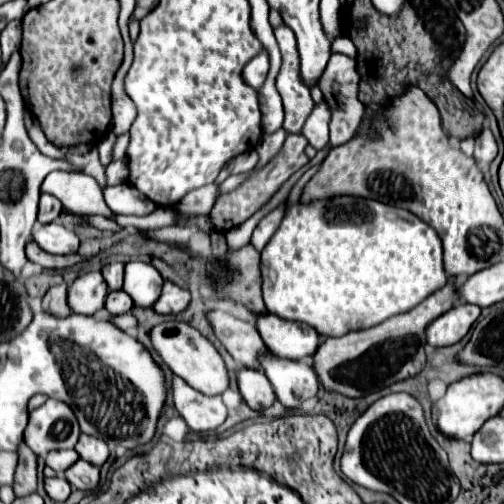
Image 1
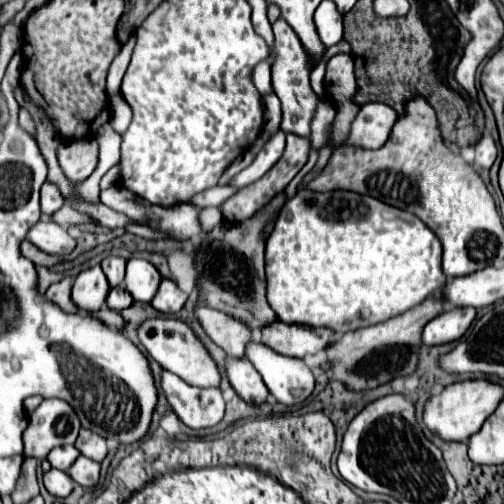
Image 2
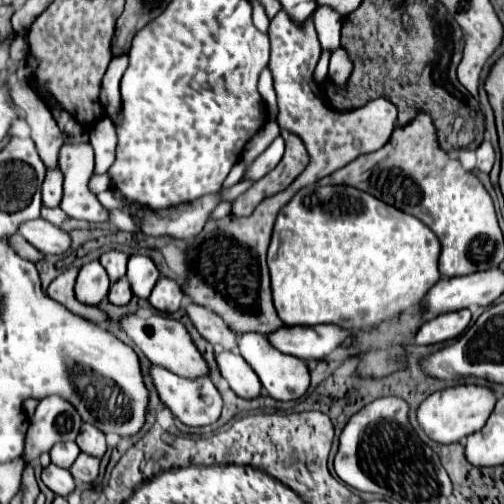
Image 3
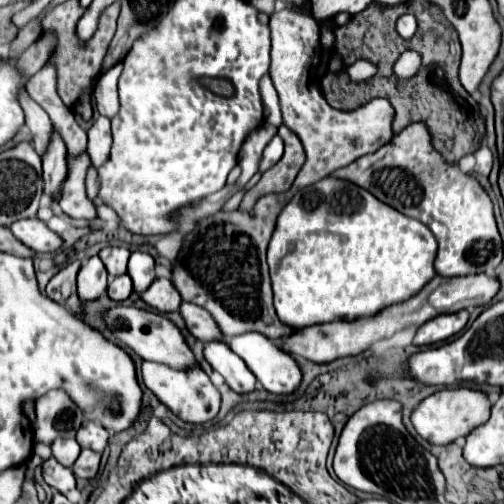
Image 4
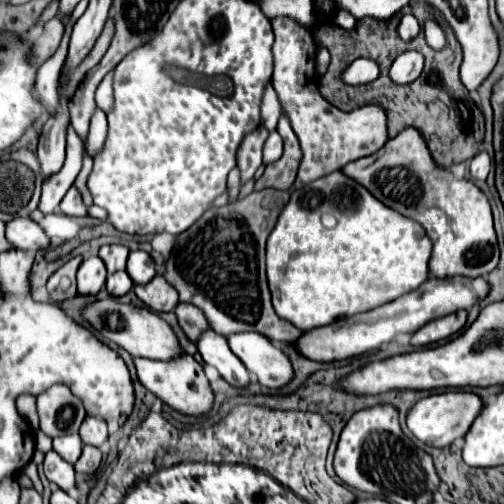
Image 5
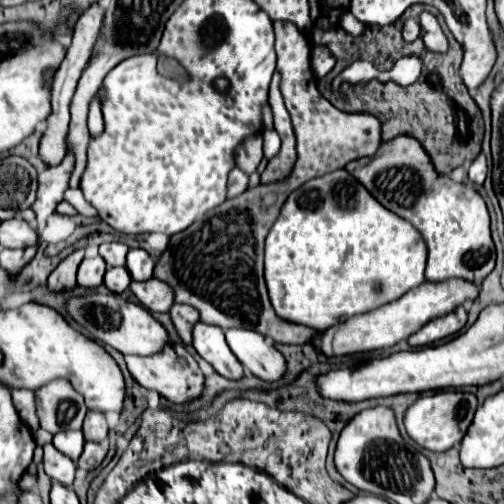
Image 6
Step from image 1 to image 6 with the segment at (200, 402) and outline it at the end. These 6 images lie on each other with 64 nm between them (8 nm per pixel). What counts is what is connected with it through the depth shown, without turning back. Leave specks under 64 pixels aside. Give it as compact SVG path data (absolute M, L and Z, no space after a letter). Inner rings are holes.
M166 344L160 352L152 354L152 356L136 356L136 354L126 354L124 362L132 374L132 378L148 388L148 390L156 390L158 394L162 394L164 398L168 398L170 402L182 404L188 402L192 398L196 398L202 392L202 384L204 384L204 374L198 368L196 360L184 350L184 346L178 344L178 354L176 354L176 346L174 344Z

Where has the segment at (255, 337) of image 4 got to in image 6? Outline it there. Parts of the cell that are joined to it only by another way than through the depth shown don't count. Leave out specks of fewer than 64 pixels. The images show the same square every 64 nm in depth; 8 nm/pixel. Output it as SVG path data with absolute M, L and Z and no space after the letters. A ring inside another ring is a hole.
M228 328L224 334L232 354L248 372L262 380L278 380L284 374L284 356L264 336L246 328Z

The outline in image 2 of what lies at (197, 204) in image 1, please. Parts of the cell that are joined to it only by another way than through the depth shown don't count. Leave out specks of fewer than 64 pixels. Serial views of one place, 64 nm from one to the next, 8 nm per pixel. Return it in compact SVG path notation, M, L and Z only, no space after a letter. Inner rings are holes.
M216 186L216 188L210 188L208 192L202 192L200 196L194 196L190 202L200 206L200 208L220 206L220 204L224 204L236 192L238 192L238 188L234 188L234 186Z

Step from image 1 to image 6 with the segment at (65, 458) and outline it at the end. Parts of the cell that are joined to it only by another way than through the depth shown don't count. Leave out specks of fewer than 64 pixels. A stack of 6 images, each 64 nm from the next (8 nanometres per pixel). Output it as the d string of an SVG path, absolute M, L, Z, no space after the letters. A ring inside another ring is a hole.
M68 430L68 432L58 432L54 434L52 444L56 446L56 450L60 450L62 454L70 456L72 460L80 458L80 452L84 448L84 432L82 430Z

